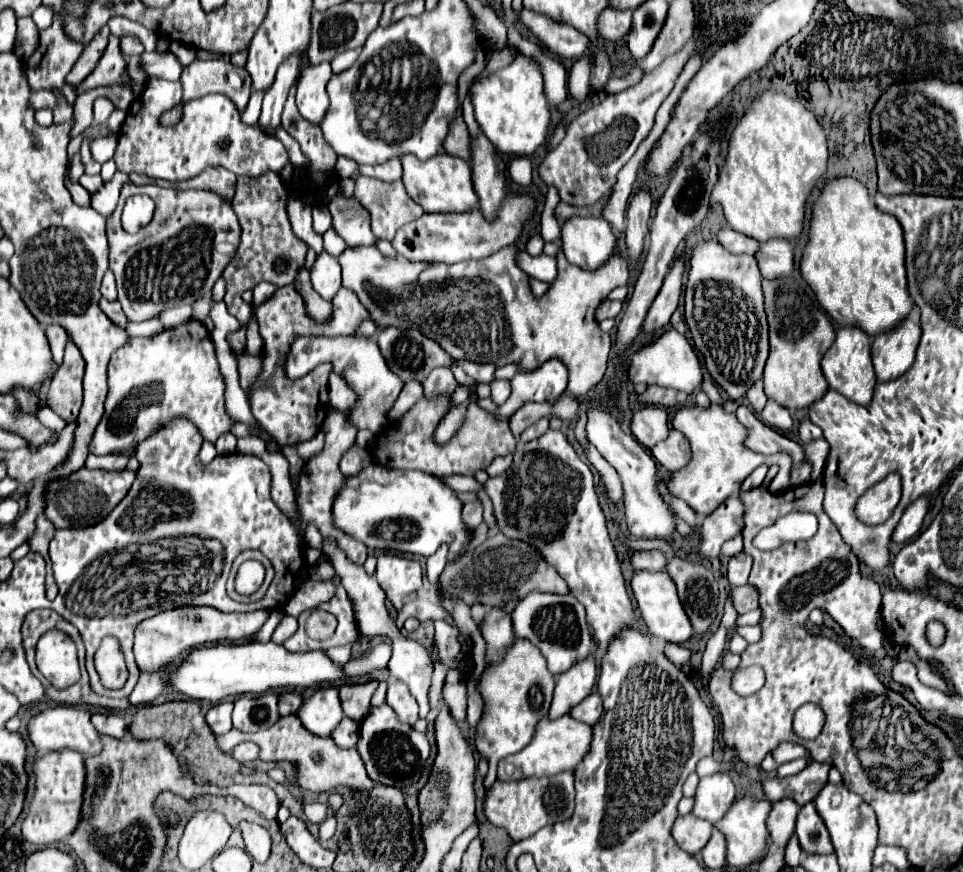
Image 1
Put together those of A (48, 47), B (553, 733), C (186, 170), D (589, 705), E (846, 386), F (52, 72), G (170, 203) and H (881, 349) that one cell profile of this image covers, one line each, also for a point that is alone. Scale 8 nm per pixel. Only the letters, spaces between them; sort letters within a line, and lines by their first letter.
A F
B
C
D
E
G
H

